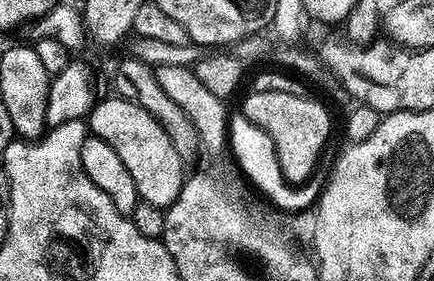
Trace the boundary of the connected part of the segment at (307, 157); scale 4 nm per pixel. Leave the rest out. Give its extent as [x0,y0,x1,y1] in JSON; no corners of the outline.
[242,91,332,187]

